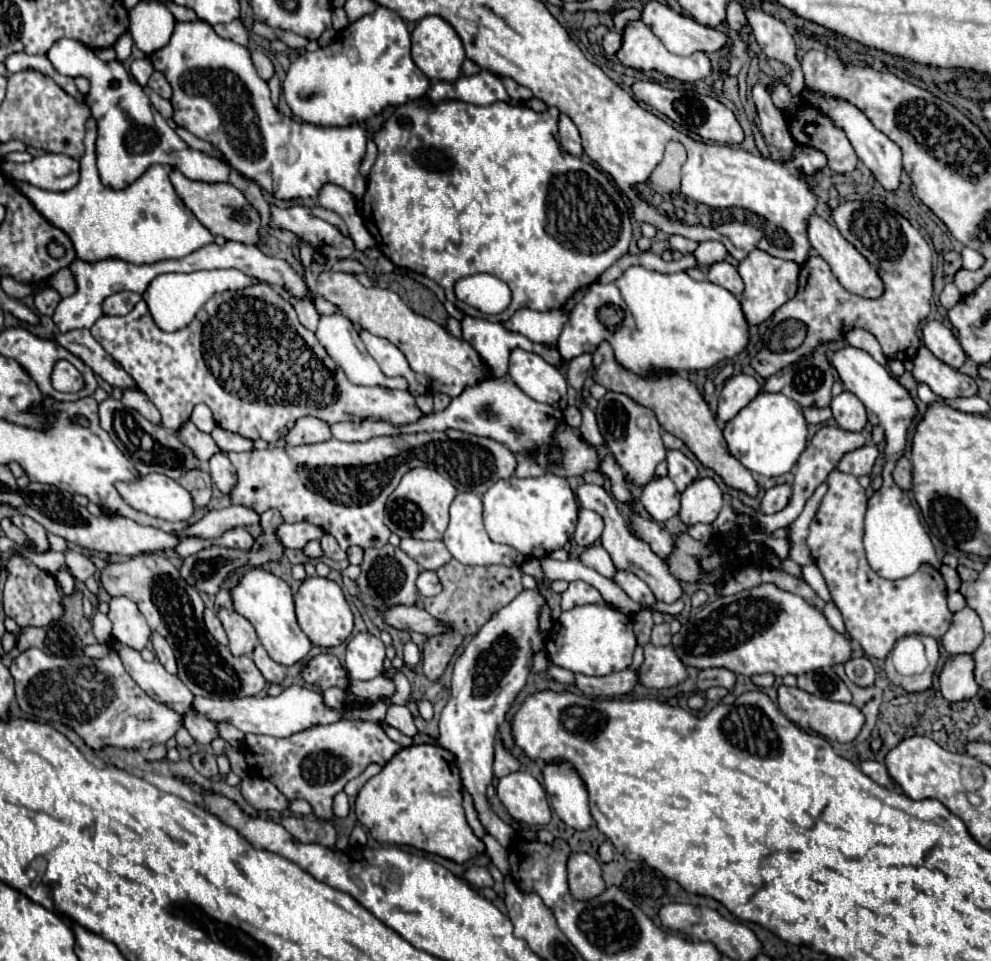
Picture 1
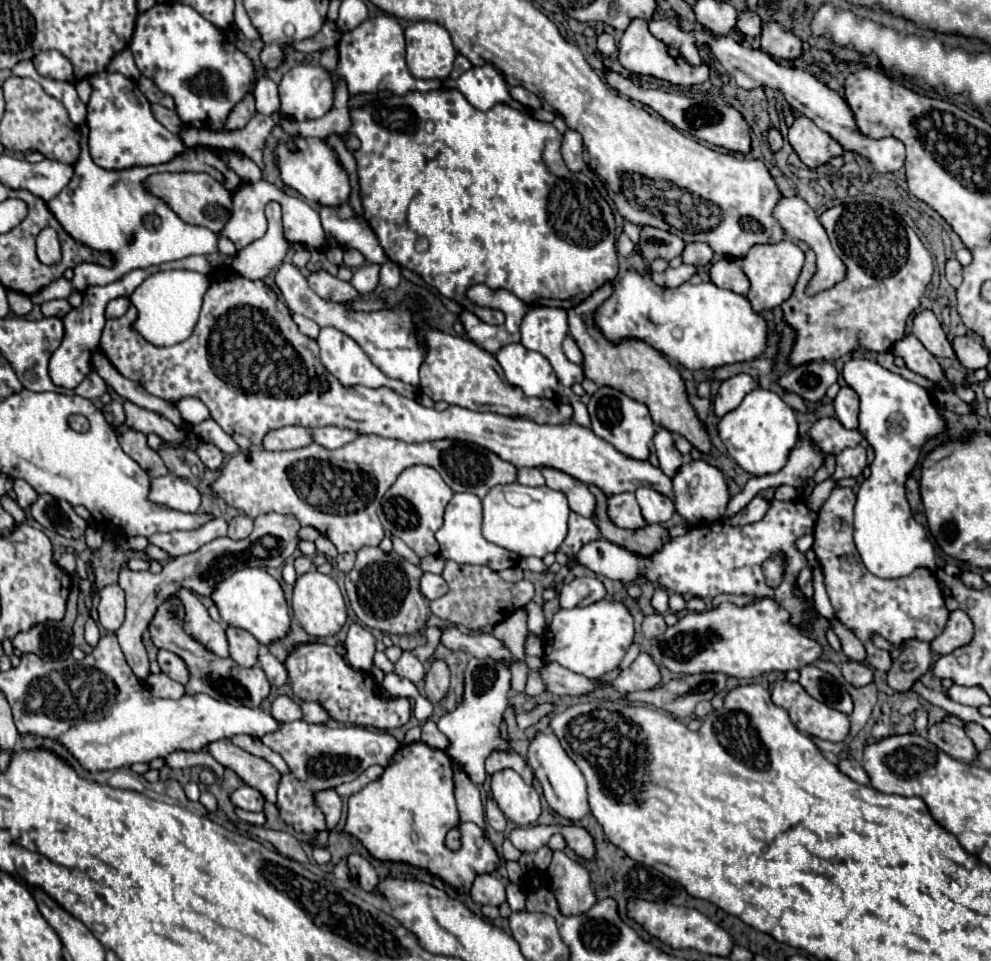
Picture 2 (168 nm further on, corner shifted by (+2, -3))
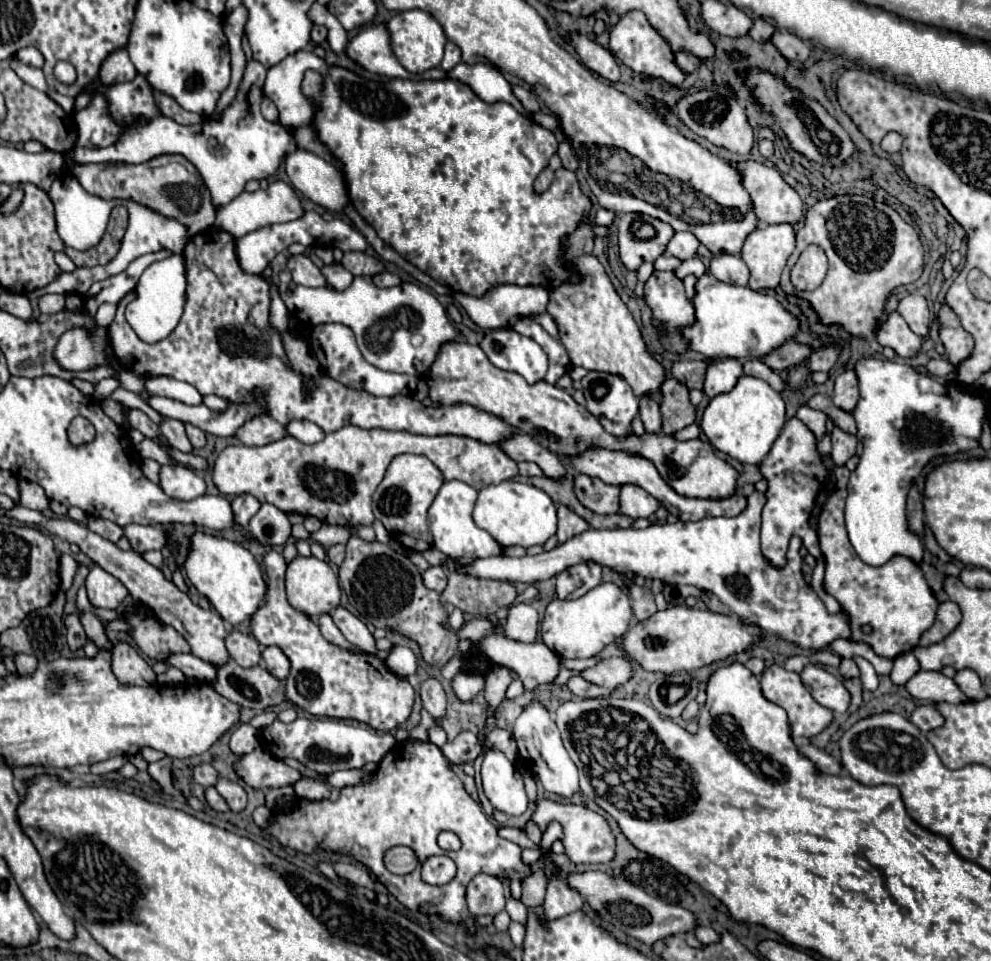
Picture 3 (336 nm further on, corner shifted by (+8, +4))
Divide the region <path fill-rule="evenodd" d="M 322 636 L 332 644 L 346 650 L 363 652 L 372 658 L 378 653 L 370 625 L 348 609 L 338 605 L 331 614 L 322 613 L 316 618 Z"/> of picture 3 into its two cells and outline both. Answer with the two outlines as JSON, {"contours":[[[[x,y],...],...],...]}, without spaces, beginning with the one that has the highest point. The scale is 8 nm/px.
{"contours":[[[[338,605],[331,612],[332,620],[340,629],[342,636],[352,645],[361,649],[361,652],[371,655],[372,658],[378,653],[376,640],[372,636],[370,625],[365,623],[359,616],[353,615],[348,609]]],[[[322,613],[316,618],[318,628],[320,628],[320,633],[322,636],[332,644],[338,645],[338,647],[343,647],[346,650],[361,652],[361,649],[352,645],[347,639],[342,636],[340,629],[336,627],[334,621],[332,620],[331,614]]]]}

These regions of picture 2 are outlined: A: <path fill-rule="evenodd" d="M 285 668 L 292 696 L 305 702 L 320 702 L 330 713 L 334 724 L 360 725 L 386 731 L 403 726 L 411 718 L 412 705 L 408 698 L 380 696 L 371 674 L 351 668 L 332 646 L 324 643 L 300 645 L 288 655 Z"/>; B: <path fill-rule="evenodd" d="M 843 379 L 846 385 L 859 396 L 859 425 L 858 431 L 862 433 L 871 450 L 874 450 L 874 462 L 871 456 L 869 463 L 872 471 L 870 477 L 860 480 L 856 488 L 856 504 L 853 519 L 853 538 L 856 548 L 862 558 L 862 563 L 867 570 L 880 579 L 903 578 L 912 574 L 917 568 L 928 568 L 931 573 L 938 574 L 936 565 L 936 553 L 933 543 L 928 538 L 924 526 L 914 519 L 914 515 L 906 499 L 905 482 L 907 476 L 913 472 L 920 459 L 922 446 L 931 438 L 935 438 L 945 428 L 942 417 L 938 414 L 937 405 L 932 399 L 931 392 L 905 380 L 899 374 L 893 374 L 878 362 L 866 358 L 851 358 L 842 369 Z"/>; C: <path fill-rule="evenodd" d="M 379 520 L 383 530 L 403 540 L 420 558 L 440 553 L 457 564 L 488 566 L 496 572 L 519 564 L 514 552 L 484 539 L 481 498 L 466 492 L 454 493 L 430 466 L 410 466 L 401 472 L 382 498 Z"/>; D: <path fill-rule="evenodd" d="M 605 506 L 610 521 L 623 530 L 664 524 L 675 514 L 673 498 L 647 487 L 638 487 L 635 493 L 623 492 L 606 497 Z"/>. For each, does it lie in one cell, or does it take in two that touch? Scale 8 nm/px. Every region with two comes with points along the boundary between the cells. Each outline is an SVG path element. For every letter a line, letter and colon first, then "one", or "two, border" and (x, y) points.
A: one
B: one
C: two, border (454, 493), (443, 511), (442, 525), (434, 534), (439, 552)
D: two, border (635, 493), (634, 497), (639, 505), (641, 515), (649, 524)

